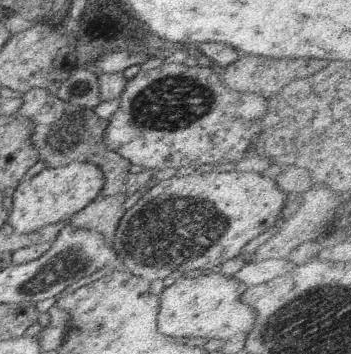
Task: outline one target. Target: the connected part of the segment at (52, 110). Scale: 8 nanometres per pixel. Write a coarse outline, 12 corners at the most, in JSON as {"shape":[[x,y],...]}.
{"shape":[[32,88],[23,95],[31,147],[45,168],[99,166],[97,196],[144,188],[156,170],[129,173],[103,143],[117,98],[81,109]]}

